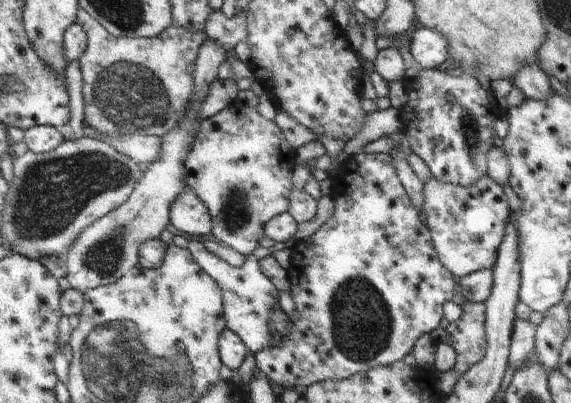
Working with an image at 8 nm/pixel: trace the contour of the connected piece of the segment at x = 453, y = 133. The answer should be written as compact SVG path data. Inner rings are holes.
M420 69L418 77L412 81L412 91L406 91L408 99L398 109L398 119L402 123L402 131L408 135L410 149L424 161L424 165L430 169L432 177L436 177L442 183L448 185L462 185L468 187L476 183L482 175L486 175L486 153L492 149L492 111L486 91L478 85L478 81L472 75L460 73L460 75L448 75L444 69Z

